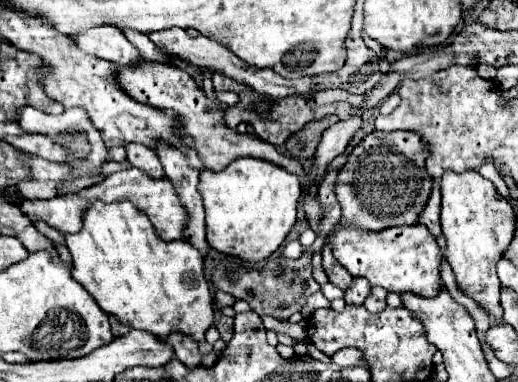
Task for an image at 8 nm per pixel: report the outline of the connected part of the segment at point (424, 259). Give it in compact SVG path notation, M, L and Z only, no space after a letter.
M337 224L325 242L331 244L333 256L351 272L351 276L363 276L371 284L383 286L387 292L413 292L425 298L439 292L441 250L423 224L383 228L383 232L343 228Z

